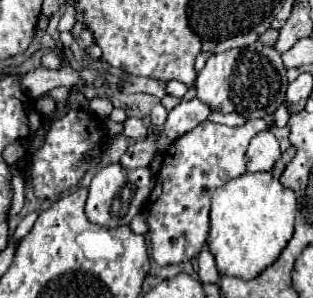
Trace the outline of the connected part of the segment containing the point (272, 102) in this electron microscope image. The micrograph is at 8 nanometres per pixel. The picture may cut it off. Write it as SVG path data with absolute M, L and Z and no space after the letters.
M255 41L247 47L213 55L197 75L195 89L197 97L213 111L239 113L245 119L271 119L267 115L275 113L275 109L285 101L285 91L289 85L285 73L281 55L273 47L265 47Z

